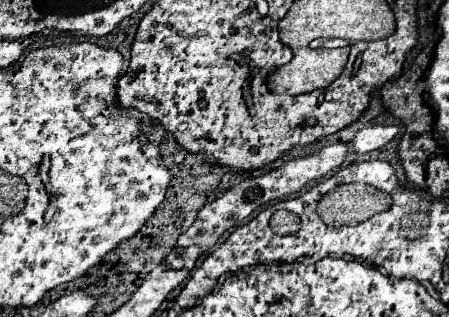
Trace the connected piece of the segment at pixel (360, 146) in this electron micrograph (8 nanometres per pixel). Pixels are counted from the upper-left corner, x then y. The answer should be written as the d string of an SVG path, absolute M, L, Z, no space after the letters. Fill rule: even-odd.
M368 126L368 128L362 128L354 140L352 140L352 150L356 154L366 154L366 152L372 152L372 150L378 150L382 148L386 142L390 142L394 136L398 134L398 128L396 126Z

